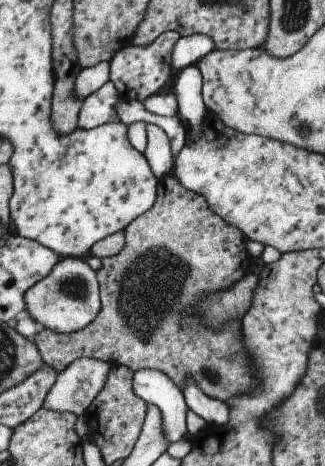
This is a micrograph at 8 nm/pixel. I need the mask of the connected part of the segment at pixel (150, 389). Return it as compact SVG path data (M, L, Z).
M142 368L133 372L132 377L133 391L138 398L141 398L147 405L153 404L161 412L162 434L167 442L171 445L179 441L187 434L187 407L183 392L177 384L174 384L170 377L161 370L154 368Z

